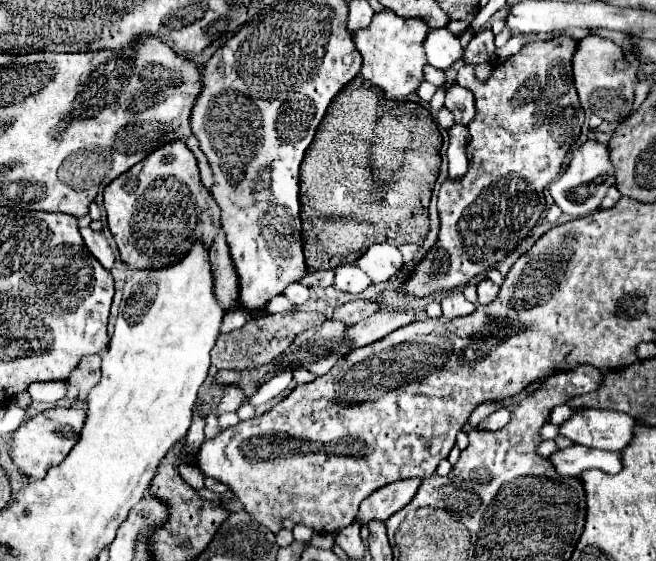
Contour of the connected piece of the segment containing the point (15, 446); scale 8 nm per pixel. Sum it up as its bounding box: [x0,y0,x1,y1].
[8,406,86,478]

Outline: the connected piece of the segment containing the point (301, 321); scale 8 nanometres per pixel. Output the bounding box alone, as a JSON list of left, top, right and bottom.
[212,312,326,370]

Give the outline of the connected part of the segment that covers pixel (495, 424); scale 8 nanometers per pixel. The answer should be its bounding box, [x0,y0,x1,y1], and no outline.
[478,408,510,430]

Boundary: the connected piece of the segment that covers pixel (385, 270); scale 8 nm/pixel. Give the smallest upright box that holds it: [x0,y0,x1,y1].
[358,244,402,284]

